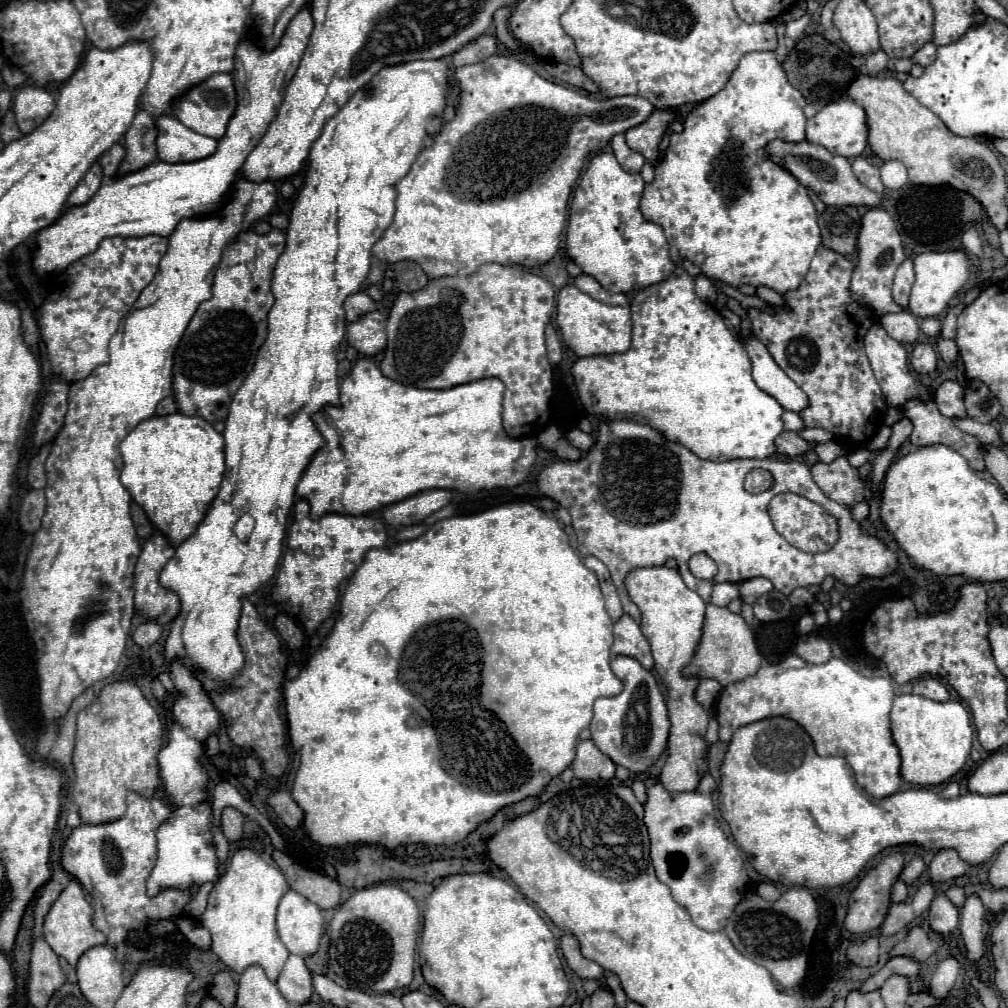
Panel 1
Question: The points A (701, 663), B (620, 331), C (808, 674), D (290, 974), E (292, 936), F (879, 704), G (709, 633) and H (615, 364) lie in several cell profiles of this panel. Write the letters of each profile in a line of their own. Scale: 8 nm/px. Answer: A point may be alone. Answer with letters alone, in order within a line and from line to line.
A G
B
C F
D
E
H

